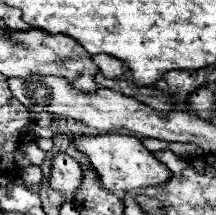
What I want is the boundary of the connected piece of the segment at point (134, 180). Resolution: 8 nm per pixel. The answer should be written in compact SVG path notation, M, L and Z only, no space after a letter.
M112 132L98 136L72 136L70 140L74 142L76 150L90 160L92 168L102 178L104 188L114 194L124 194L128 190L138 190L146 186L158 186L170 180L170 170L142 146L140 138L132 134Z

